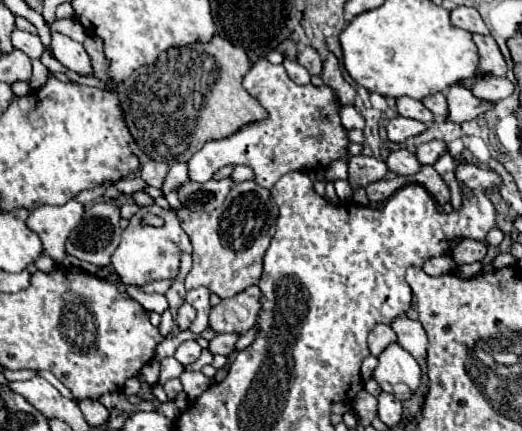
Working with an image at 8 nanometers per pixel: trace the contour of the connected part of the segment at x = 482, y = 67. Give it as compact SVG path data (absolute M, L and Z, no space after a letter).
M472 35L472 41L478 47L480 63L476 75L494 75L494 77L504 77L506 75L506 63L504 57L496 45L496 41L490 35Z

